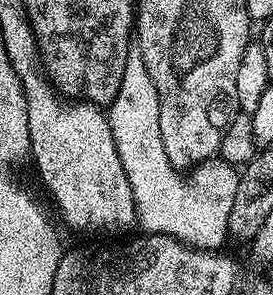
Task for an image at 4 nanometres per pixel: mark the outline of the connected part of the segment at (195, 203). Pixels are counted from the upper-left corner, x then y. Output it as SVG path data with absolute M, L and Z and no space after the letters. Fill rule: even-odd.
M135 53L132 54L131 58L127 60L125 67L125 77L121 83L121 89L119 90L118 97L109 105L109 118L111 120L111 128L113 129L114 141L117 145L117 151L121 157L121 163L125 169L125 173L129 177L129 183L133 189L133 195L135 197L135 214L137 216L138 226L142 228L146 234L149 235L168 235L174 239L180 239L182 243L188 243L191 247L196 247L199 251L219 251L222 248L222 243L229 239L229 215L233 213L233 199L237 197L237 185L239 184L241 175L238 170L234 171L227 163L222 163L224 158L227 162L241 167L246 165L251 159L255 158L257 154L257 144L255 142L255 133L252 125L252 119L250 112L238 112L232 123L230 131L224 132L222 145L220 147L220 158L216 157L200 166L197 174L199 174L199 191L191 183L186 183L182 179L180 168L175 167L171 164L169 159L169 153L165 151L165 141L161 135L161 113L159 112L159 94L157 93L157 85L153 85L153 77L149 77L149 69L145 69L145 61L143 56Z

